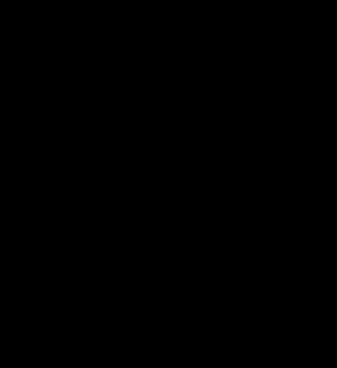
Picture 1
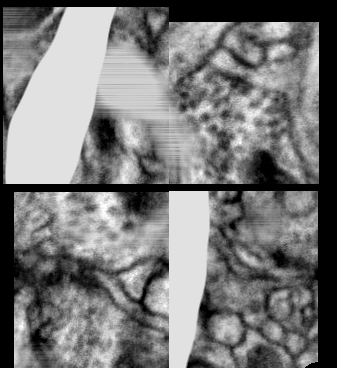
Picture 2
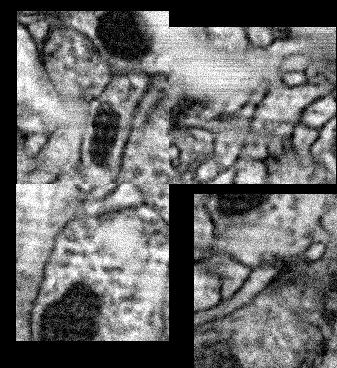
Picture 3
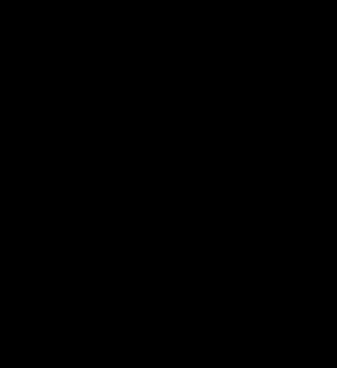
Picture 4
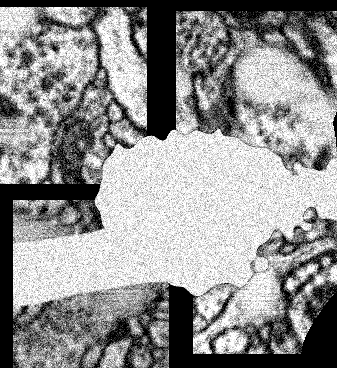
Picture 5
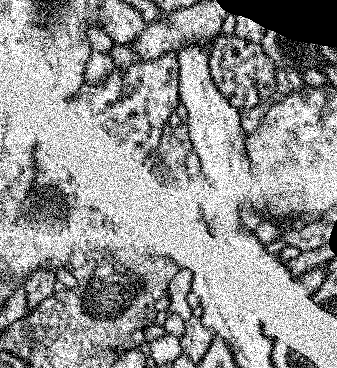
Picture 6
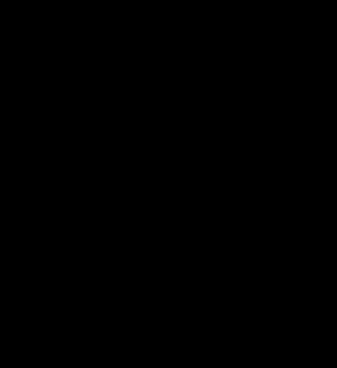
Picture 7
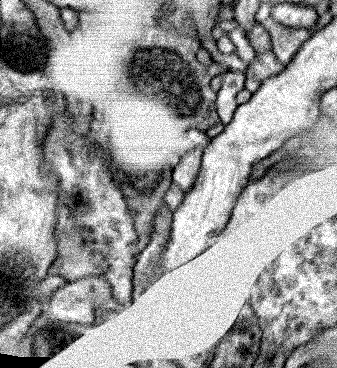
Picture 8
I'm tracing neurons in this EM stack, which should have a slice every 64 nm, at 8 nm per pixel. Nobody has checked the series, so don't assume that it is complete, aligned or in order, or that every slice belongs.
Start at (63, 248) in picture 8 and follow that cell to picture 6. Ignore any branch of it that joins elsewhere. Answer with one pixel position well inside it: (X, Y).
(121, 55)

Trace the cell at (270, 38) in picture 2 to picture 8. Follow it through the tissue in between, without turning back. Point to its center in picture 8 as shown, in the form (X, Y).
(75, 303)

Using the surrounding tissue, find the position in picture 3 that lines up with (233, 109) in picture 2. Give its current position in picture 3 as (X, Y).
(107, 242)

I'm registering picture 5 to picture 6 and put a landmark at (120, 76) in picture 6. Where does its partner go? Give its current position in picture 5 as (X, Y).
(39, 34)

